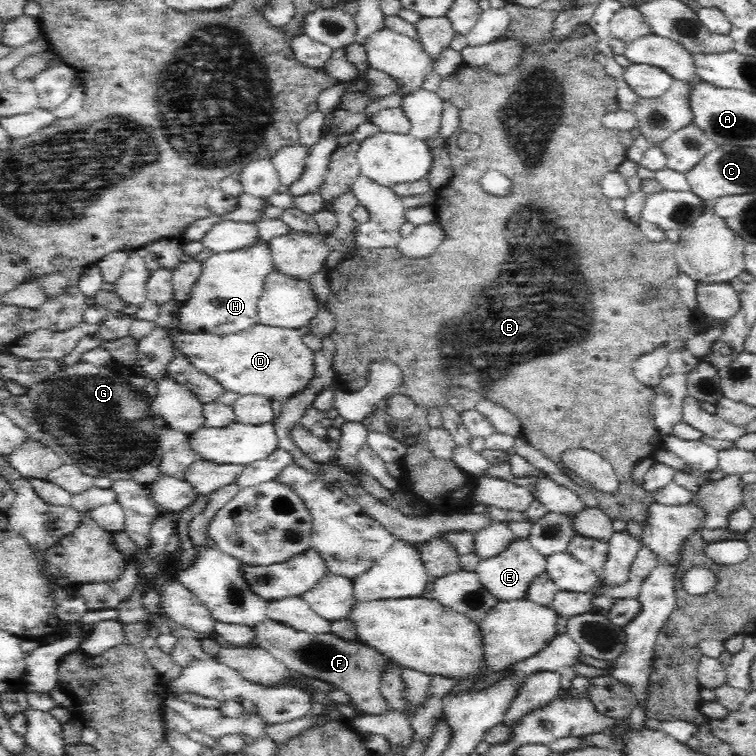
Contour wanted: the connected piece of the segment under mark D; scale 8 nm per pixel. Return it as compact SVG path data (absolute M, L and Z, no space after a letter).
M260 323L244 332L226 336L206 332L188 334L179 330L174 330L171 336L173 348L187 354L198 369L218 379L230 392L263 394L281 402L302 388L313 375L315 352L304 344L298 329Z

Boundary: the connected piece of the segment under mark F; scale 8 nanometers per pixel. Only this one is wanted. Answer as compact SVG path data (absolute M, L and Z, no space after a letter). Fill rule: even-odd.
M268 620L255 629L255 642L266 649L276 660L290 669L298 670L312 679L337 686L350 696L350 704L360 713L380 716L388 710L388 701L380 693L380 671L385 663L383 656L370 646L346 643L334 634L312 636L296 633L288 626Z

